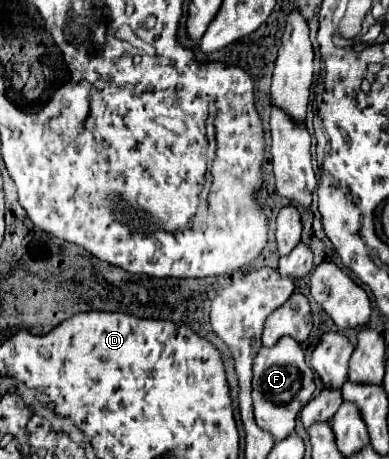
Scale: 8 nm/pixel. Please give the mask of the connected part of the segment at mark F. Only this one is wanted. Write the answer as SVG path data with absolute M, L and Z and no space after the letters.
M281 337L273 347L263 347L253 361L253 407L261 429L271 431L275 441L295 431L297 415L309 403L315 391L313 369L305 363L301 345L293 337Z

